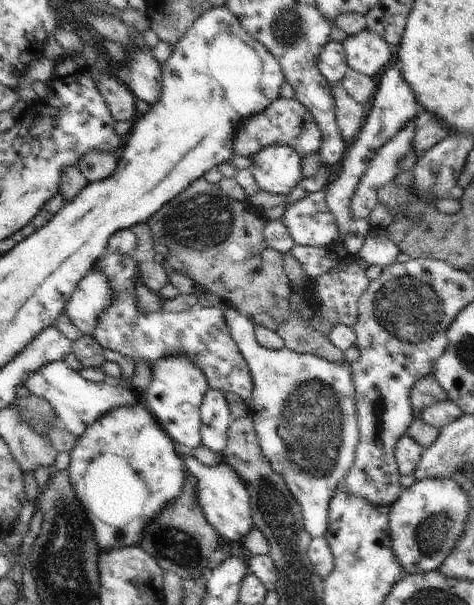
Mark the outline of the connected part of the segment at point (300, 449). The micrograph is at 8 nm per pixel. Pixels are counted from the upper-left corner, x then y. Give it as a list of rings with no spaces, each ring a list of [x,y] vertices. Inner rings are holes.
[[[226,306],[224,313],[233,340],[247,361],[253,379],[254,390],[248,402],[248,410],[249,416],[254,420],[261,452],[269,459],[272,468],[283,477],[295,500],[299,502],[305,530],[313,539],[320,537],[327,532],[329,503],[338,488],[344,484],[344,478],[354,463],[356,446],[360,439],[351,363],[296,353],[285,346],[276,351],[263,348],[257,342],[252,317],[229,306]]]

